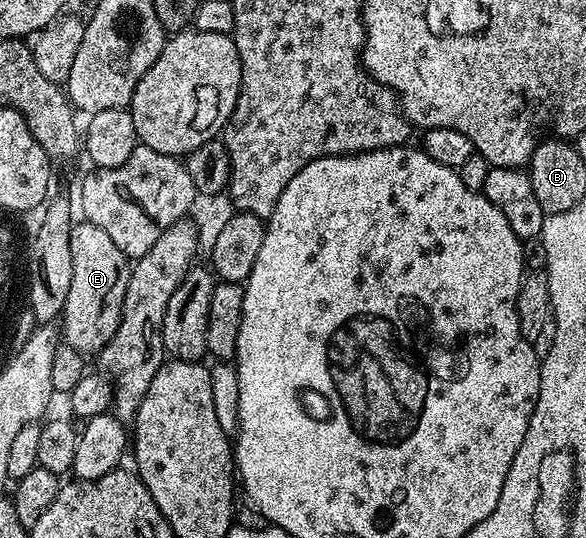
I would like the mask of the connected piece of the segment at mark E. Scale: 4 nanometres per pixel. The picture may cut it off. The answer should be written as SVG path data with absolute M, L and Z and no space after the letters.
M88 221L74 222L71 229L71 257L73 276L71 289L67 289L67 301L63 313L63 325L69 326L64 342L82 353L99 353L115 337L123 313L123 297L127 297L127 281L131 259L99 229Z

